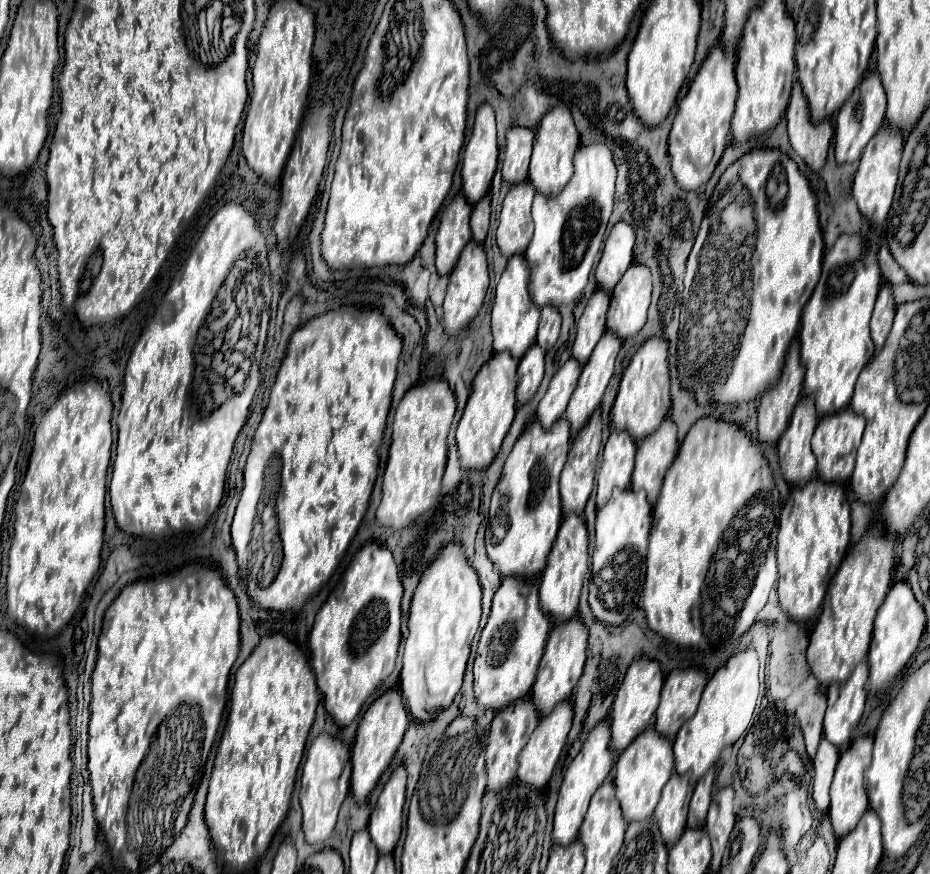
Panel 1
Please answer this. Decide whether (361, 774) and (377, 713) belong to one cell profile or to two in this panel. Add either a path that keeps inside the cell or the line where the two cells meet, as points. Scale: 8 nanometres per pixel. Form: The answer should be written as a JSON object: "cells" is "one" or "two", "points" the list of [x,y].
{"cells":"one","points":[[360,771],[371,738]]}

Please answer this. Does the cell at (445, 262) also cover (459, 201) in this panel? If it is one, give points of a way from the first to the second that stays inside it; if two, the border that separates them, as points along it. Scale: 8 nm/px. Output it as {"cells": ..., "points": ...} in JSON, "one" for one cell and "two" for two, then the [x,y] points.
{"cells":"one","points":[[451,259]]}

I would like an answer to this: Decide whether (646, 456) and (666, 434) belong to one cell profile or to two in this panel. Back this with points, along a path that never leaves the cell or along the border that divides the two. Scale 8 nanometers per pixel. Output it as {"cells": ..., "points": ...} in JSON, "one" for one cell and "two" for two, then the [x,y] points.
{"cells":"one","points":[[656,446]]}

